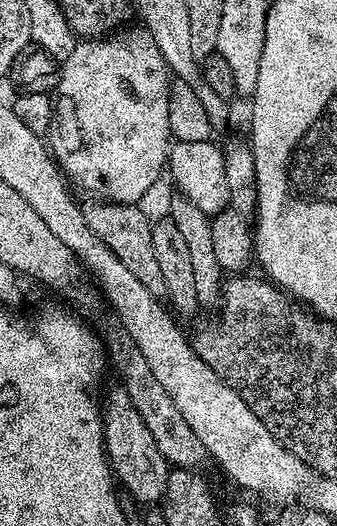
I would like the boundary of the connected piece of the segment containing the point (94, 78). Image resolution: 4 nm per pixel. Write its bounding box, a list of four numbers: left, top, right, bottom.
[50,28,174,203]

